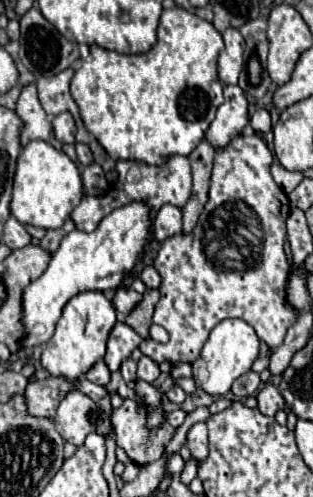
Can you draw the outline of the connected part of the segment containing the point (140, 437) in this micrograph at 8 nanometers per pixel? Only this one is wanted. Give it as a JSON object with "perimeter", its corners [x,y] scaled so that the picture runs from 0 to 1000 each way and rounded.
{"perimeter":[[[399,801],[380,821],[361,825],[355,849],[374,873],[374,897],[406,909],[406,918],[438,934],[470,934],[521,918],[527,893],[546,885],[565,857],[585,853],[591,829],[572,821],[572,833],[534,833],[534,853],[508,869],[470,869],[463,833],[438,829],[438,809]]]}

